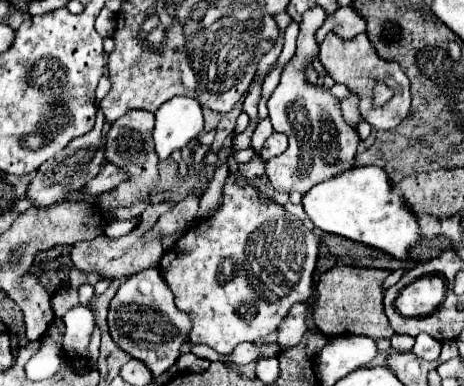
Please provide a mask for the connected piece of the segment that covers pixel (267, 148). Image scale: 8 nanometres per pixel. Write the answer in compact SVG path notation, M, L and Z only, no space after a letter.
M272 133L272 135L266 139L264 149L260 151L260 155L262 155L262 159L266 161L266 159L270 159L270 157L276 157L276 155L284 153L286 147L288 147L288 137L286 137L286 133Z

